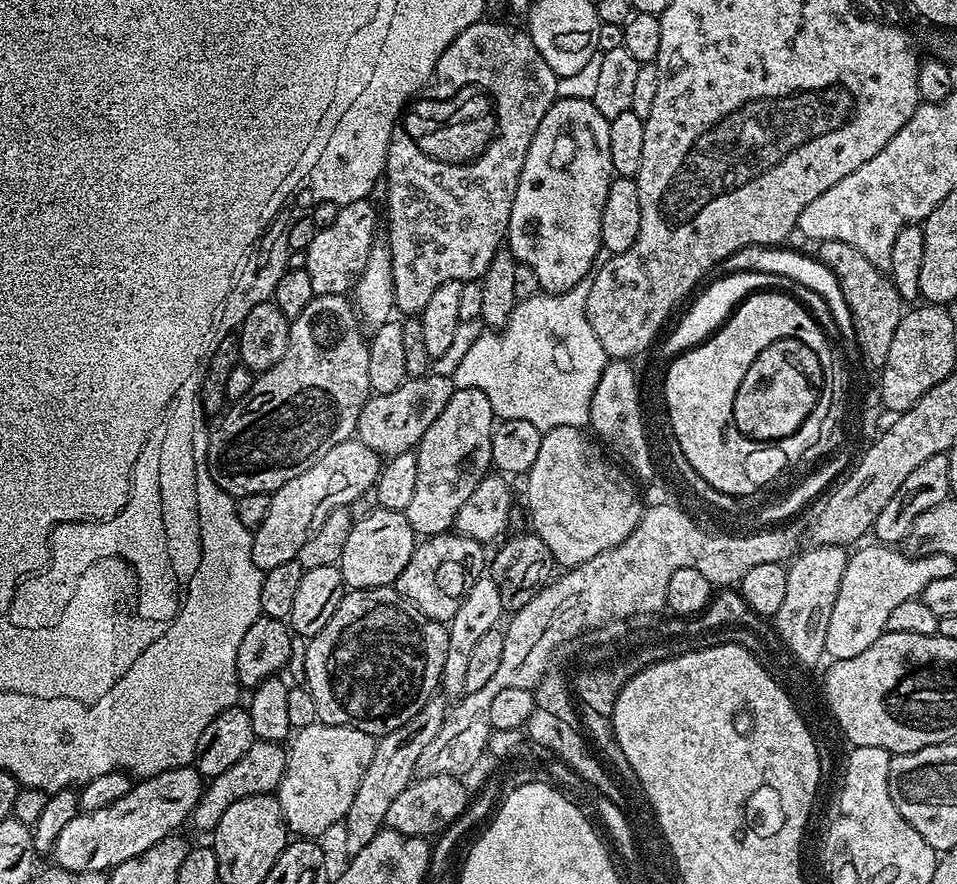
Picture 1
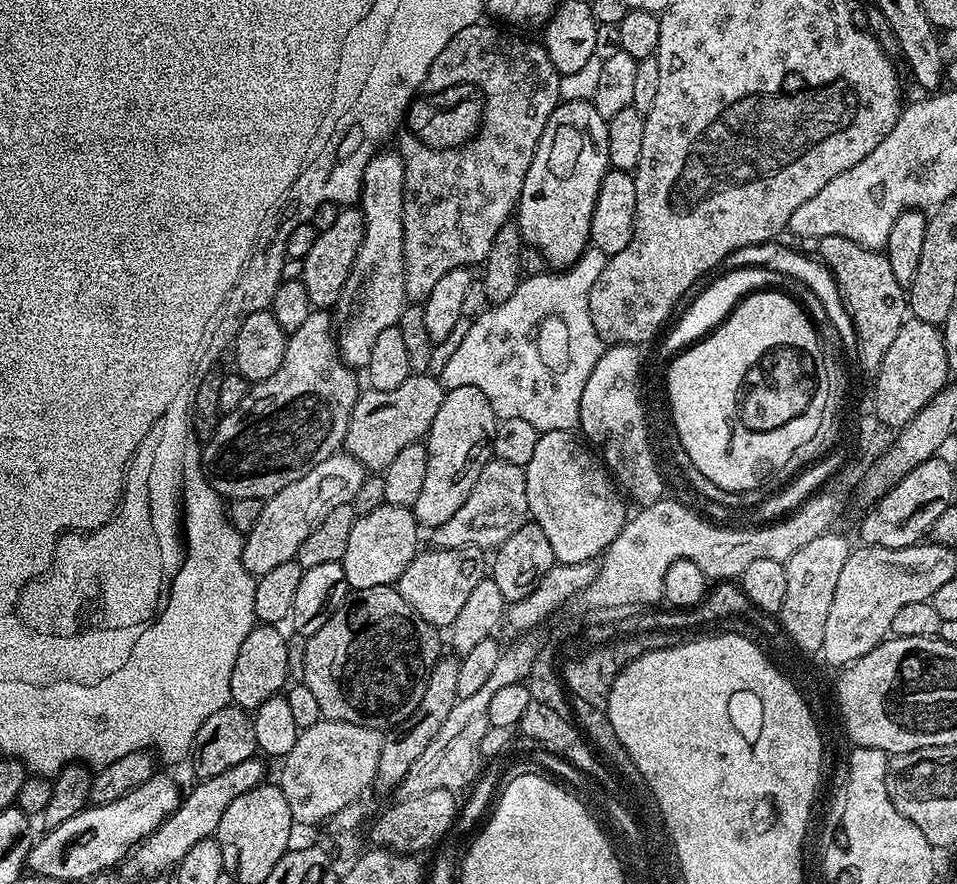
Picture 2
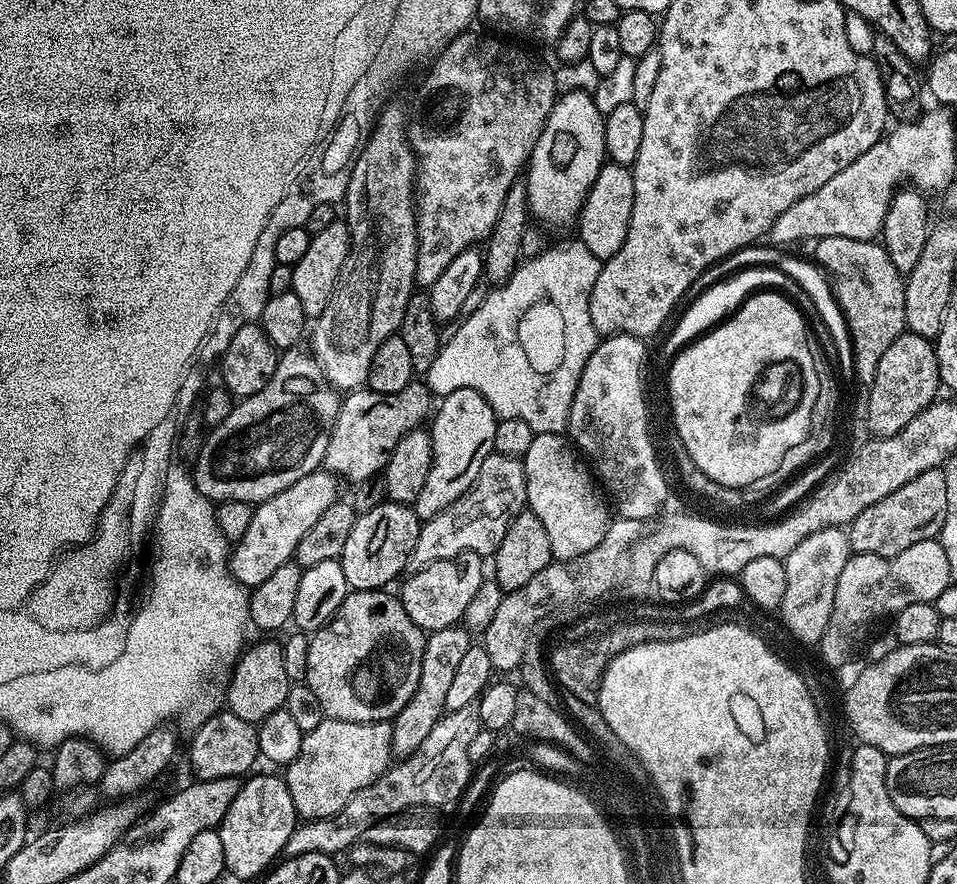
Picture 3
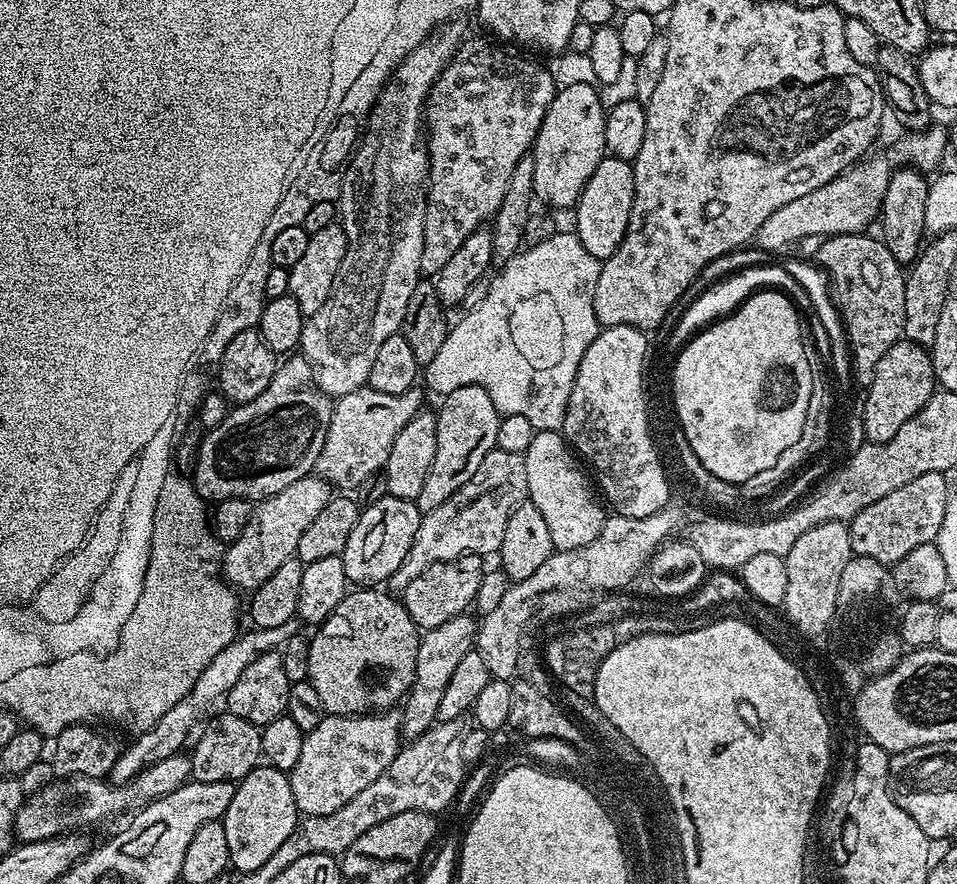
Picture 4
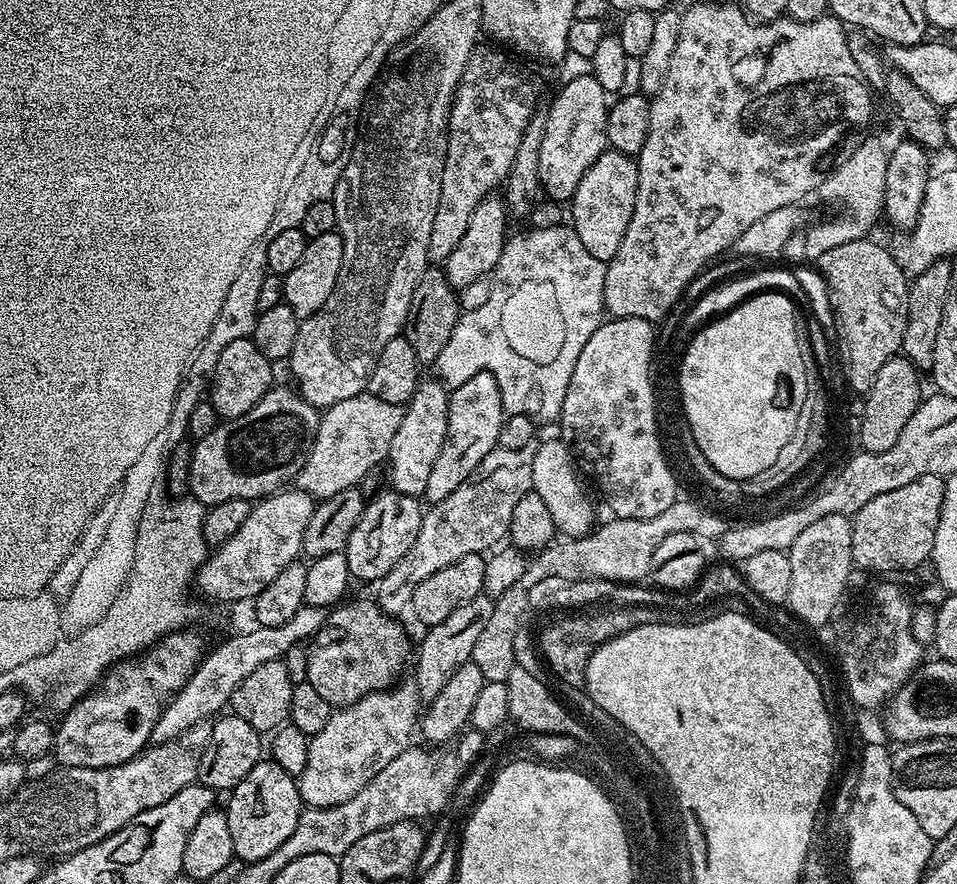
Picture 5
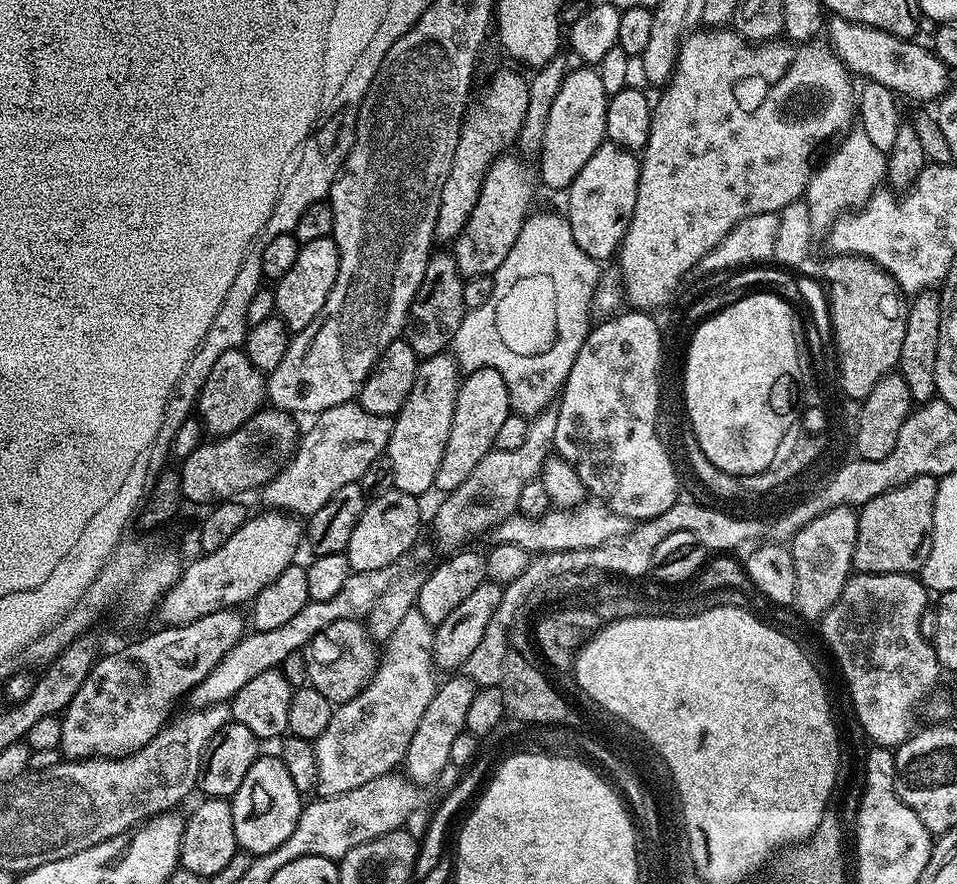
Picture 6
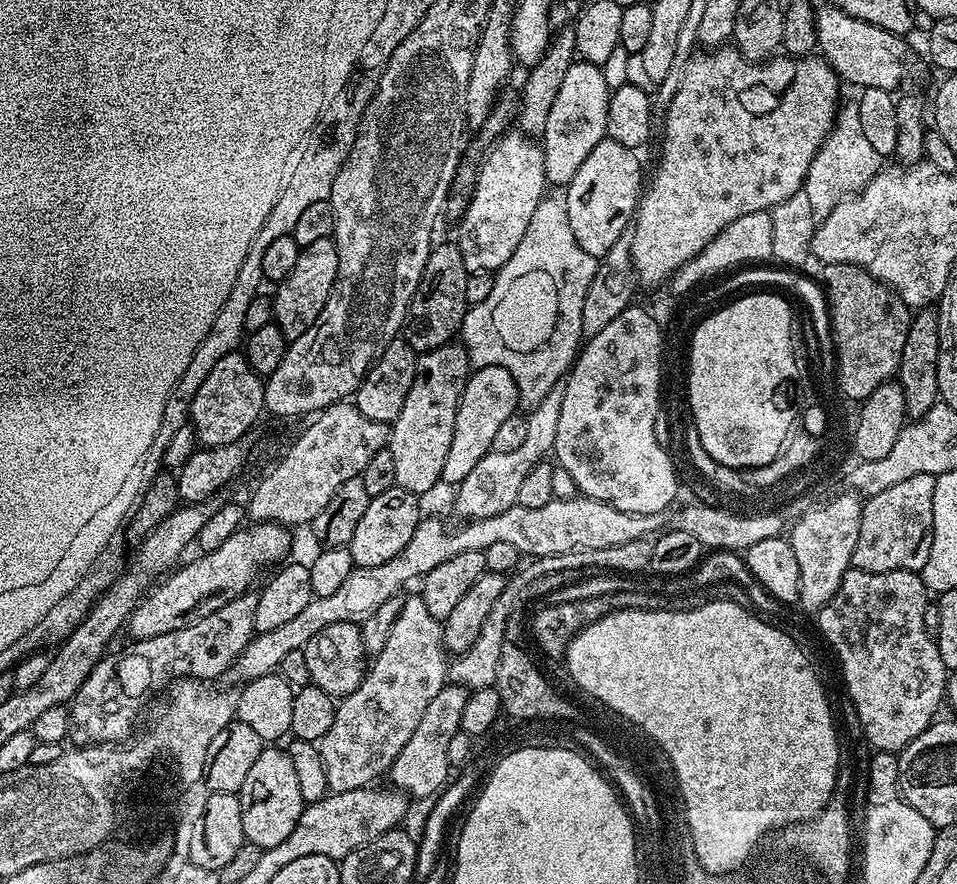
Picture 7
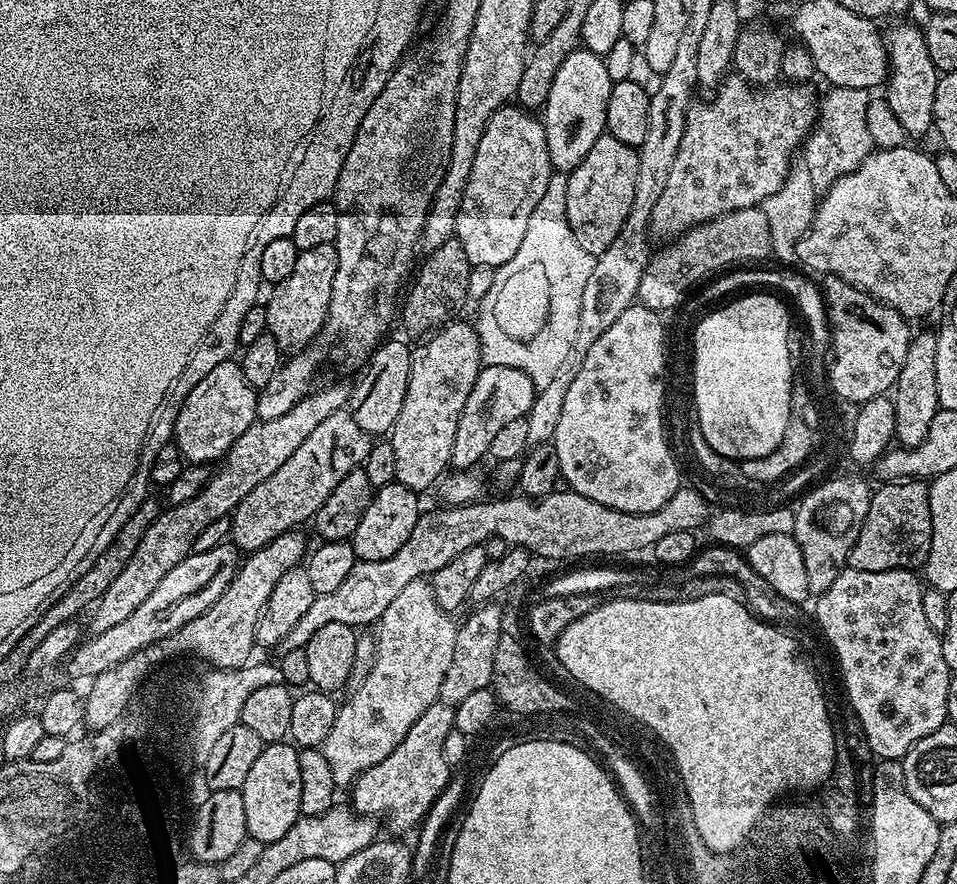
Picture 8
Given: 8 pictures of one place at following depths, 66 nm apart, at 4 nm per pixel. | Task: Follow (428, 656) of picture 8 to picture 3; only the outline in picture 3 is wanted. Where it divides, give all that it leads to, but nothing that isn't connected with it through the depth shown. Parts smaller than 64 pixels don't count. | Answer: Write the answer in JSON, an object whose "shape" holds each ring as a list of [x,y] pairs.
{"shape":[[[325,718],[314,730],[304,733],[298,758],[283,773],[294,810],[301,821],[330,818],[366,786],[370,786],[393,763],[392,725],[387,720],[346,722]]]}

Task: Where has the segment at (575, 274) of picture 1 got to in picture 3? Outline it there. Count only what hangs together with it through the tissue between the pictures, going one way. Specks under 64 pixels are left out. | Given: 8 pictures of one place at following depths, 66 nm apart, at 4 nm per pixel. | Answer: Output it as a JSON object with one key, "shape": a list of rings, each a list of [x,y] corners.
{"shape":[[[568,92],[557,99],[550,110],[546,126],[532,151],[532,159],[526,165],[526,183],[528,186],[528,210],[544,224],[568,224],[579,217],[582,206],[588,197],[598,170],[606,162],[604,155],[604,116],[594,106],[591,95],[585,92]]]}

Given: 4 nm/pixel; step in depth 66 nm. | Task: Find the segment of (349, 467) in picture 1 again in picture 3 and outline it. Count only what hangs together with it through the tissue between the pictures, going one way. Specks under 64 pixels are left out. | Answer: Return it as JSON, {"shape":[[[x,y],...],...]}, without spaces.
{"shape":[[[317,470],[306,474],[306,478],[298,478],[294,486],[286,486],[282,494],[274,494],[274,498],[264,500],[255,505],[250,526],[240,541],[231,549],[231,572],[233,577],[248,590],[258,586],[258,582],[266,582],[266,577],[278,570],[278,566],[293,559],[298,542],[302,542],[302,534],[322,518],[322,513],[338,498],[336,492],[337,477],[328,470]]]}

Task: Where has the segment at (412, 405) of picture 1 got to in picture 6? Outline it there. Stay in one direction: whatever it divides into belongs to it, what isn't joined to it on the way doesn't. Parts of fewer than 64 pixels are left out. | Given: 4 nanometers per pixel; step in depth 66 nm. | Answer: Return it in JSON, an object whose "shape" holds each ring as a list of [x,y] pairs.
{"shape":[[[348,401],[331,407],[315,417],[316,422],[299,439],[291,462],[262,490],[269,507],[309,516],[329,501],[335,491],[357,483],[375,458],[387,451],[393,417],[364,409]]]}

